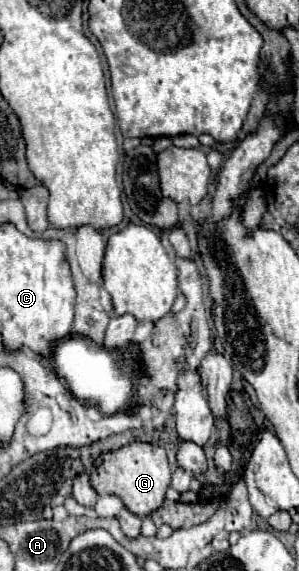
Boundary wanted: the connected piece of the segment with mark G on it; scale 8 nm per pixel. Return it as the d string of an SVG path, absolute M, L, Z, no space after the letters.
M134 442L134 444L128 444L126 448L120 448L116 452L108 452L106 456L102 456L102 462L94 468L90 484L100 496L114 494L122 500L122 504L132 514L144 518L162 506L164 494L170 486L170 476L172 476L172 470L168 466L168 456L162 446Z

